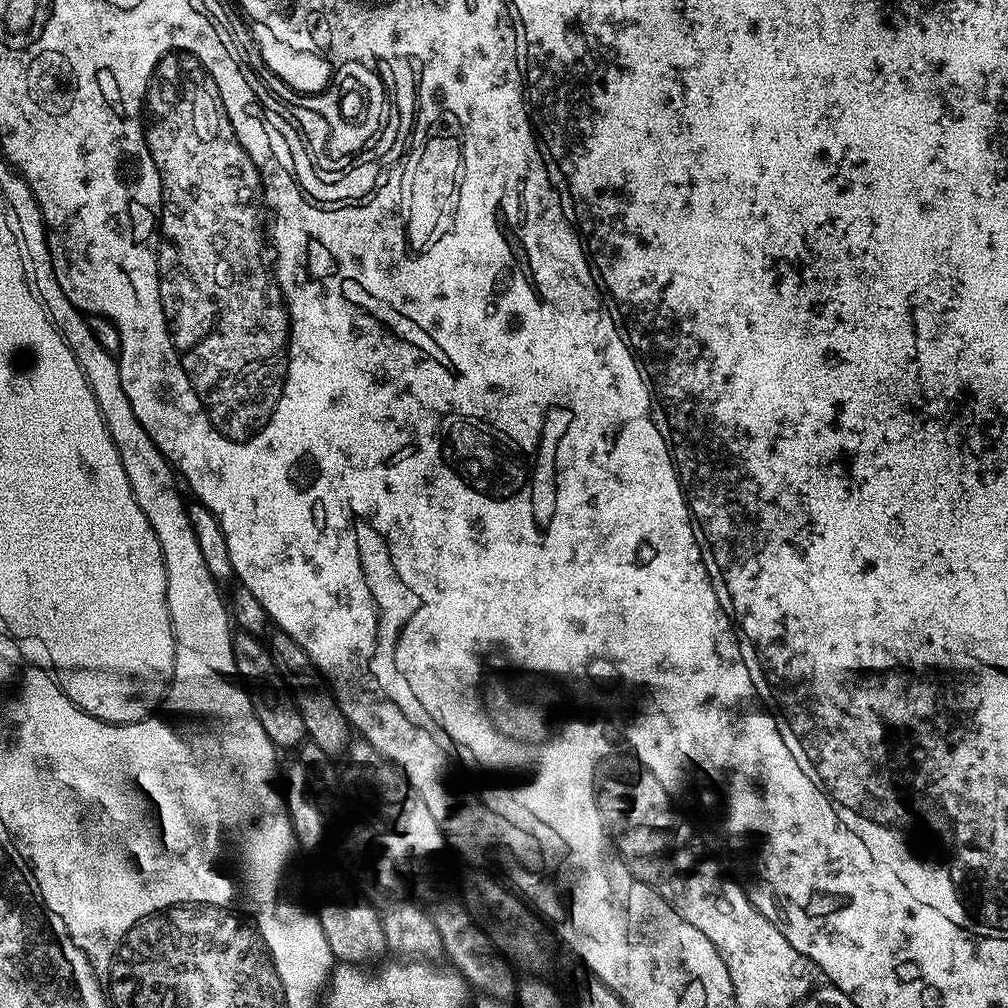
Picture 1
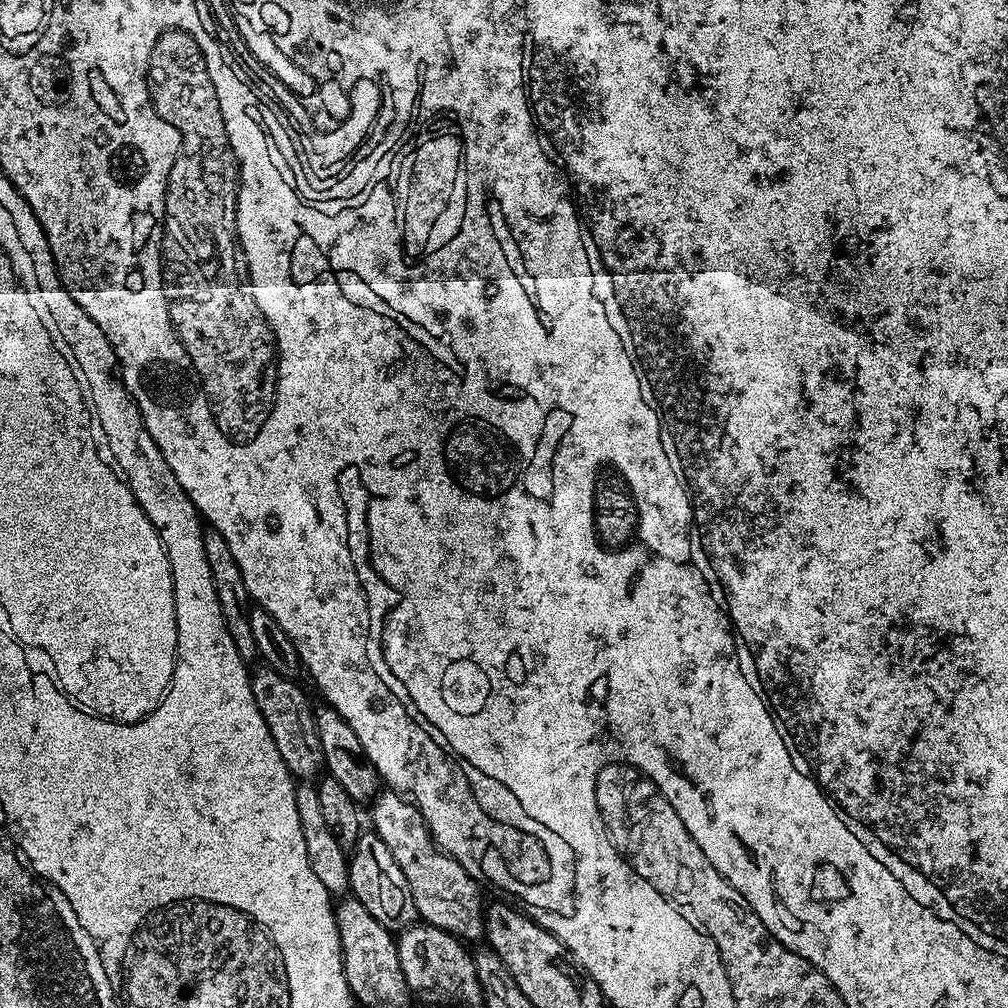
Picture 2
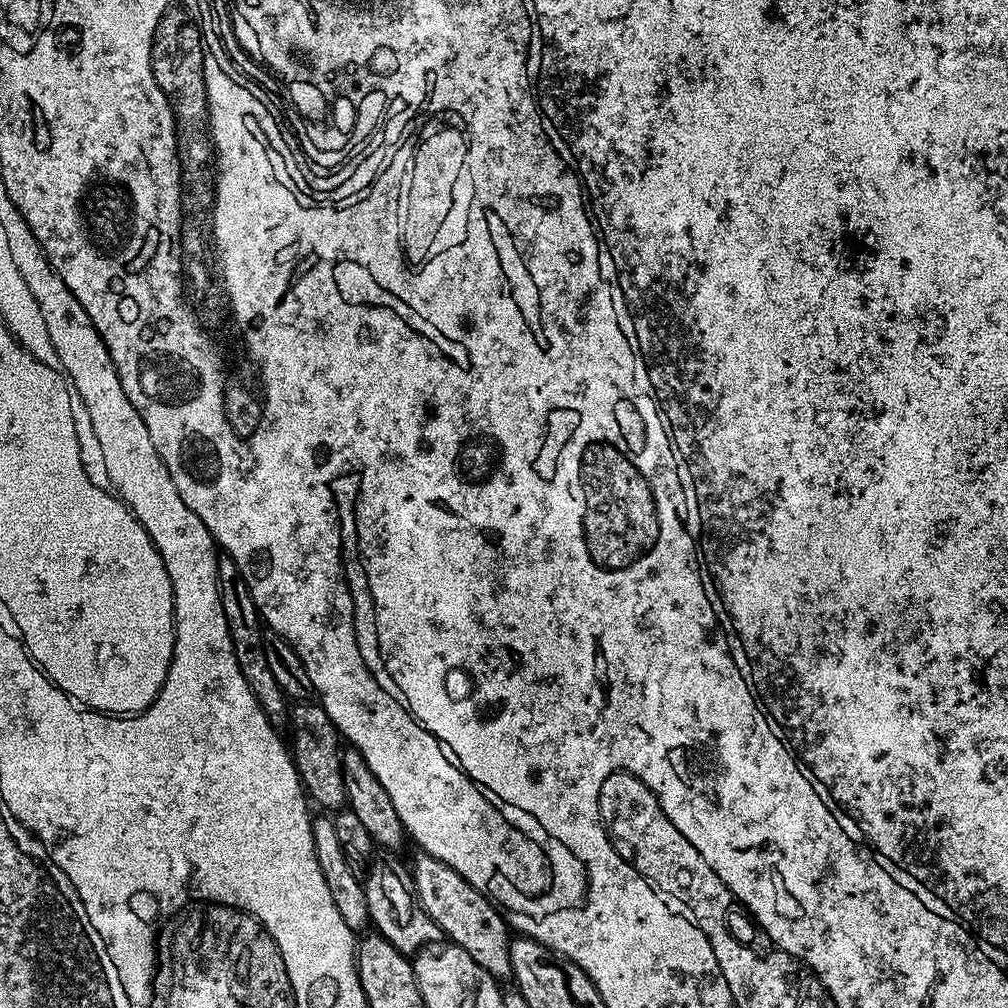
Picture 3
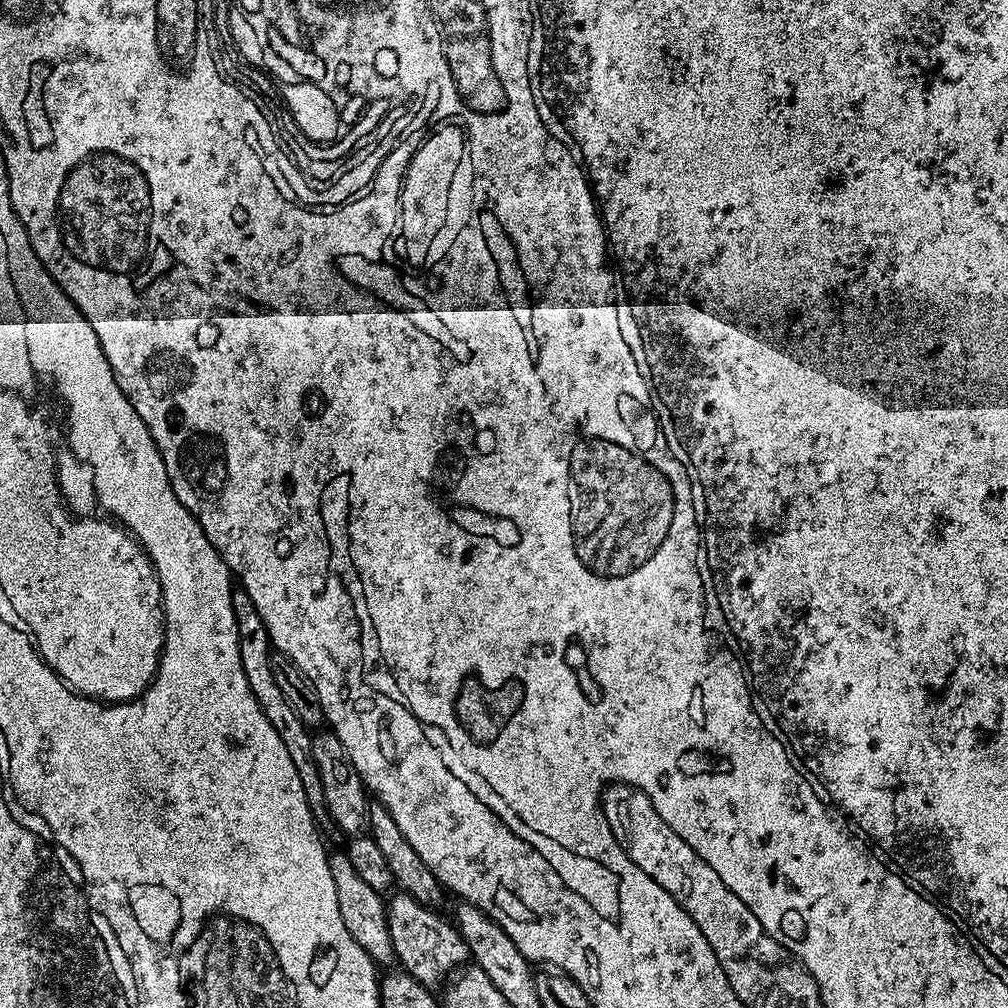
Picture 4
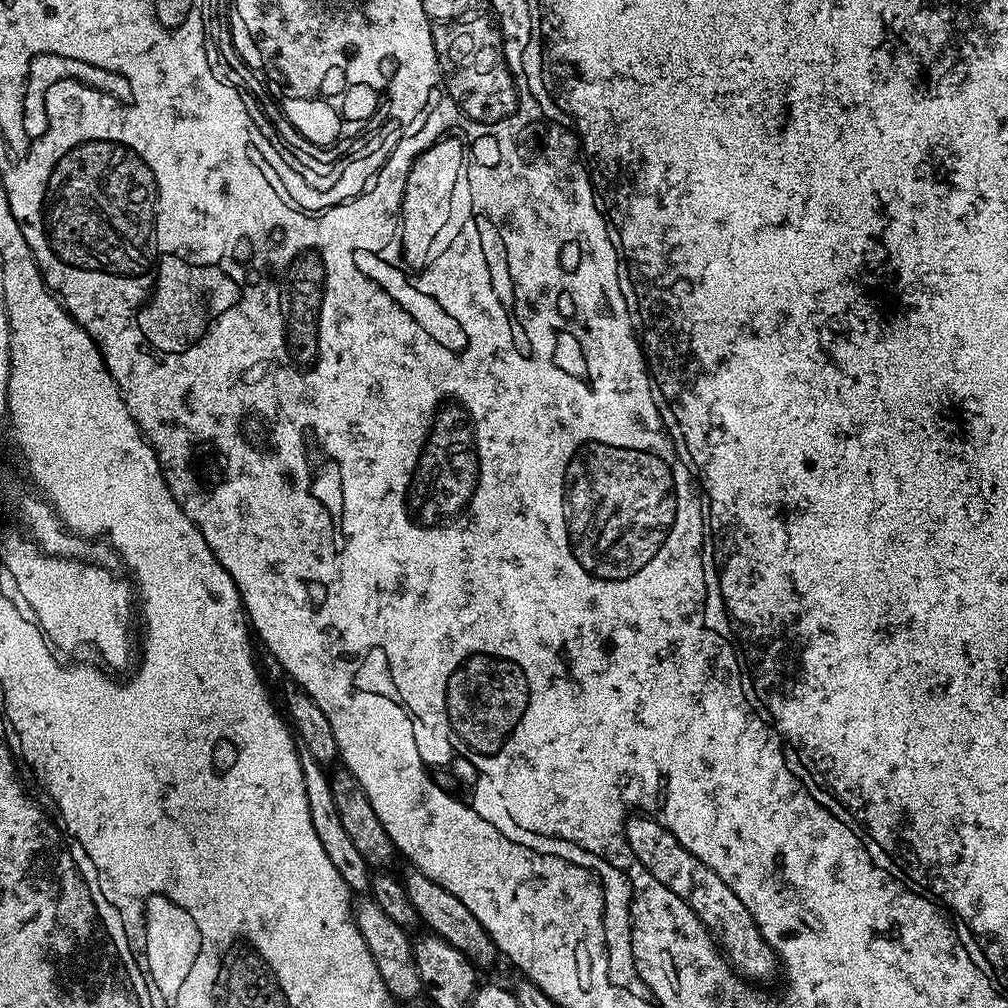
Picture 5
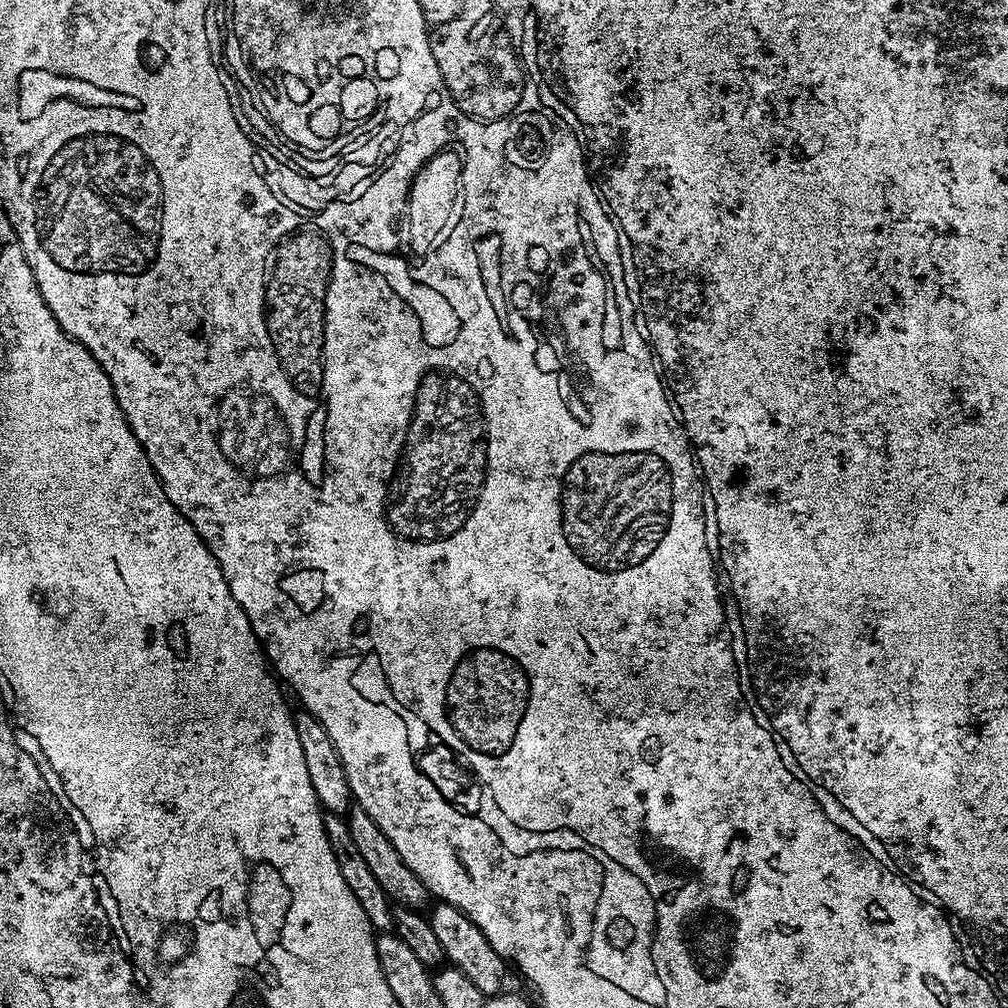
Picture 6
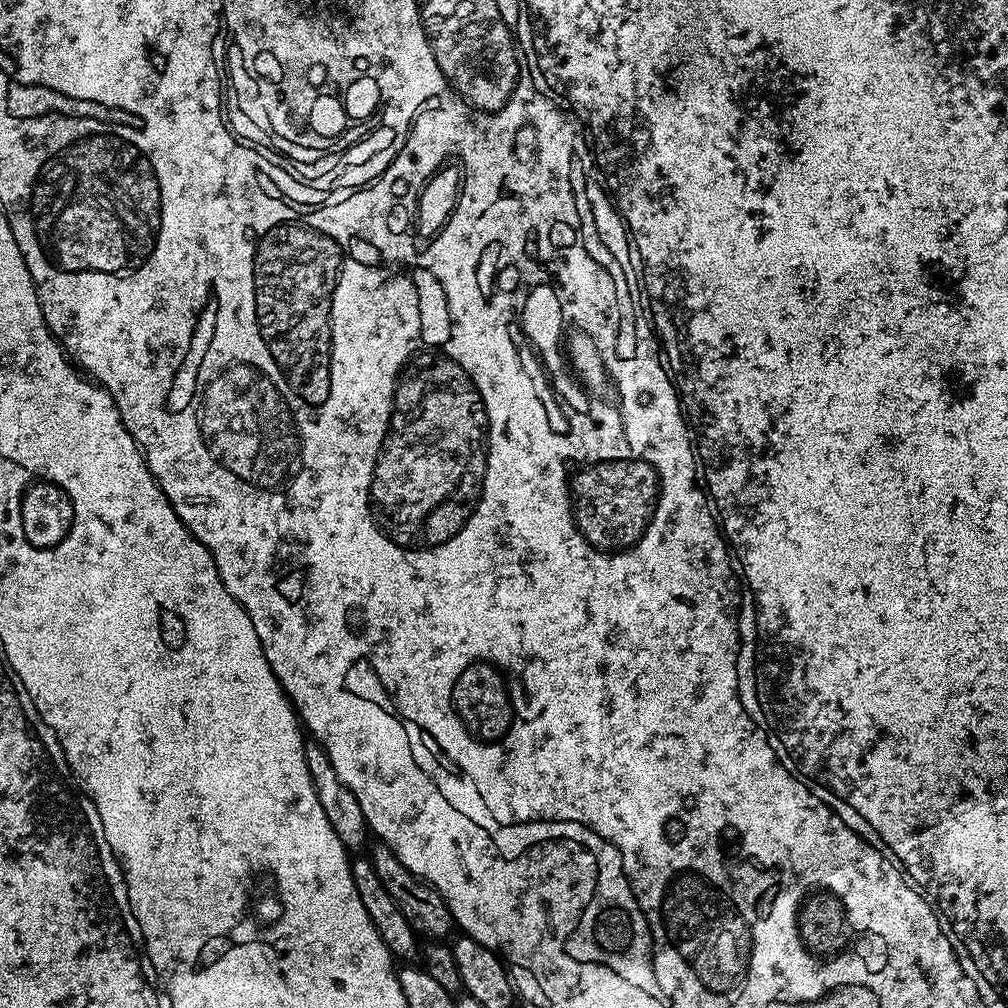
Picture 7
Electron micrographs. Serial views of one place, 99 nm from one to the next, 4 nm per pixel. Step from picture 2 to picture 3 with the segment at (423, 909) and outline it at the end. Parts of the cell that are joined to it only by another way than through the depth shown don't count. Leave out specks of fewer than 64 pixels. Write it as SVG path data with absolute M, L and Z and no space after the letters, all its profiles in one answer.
M417 851L416 857L410 860L410 875L416 887L416 897L420 905L434 918L441 933L451 943L462 946L482 970L486 970L498 982L507 981L512 974L510 962L510 946L512 940L508 936L508 924L503 920L501 909L488 897L483 896L458 870L450 870L446 862L438 862L430 854Z

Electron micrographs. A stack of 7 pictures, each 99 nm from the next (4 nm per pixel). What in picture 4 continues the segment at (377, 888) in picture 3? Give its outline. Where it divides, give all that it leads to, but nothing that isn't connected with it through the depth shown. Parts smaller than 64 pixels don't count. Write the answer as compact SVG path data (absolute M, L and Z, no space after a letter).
M397 891L391 899L387 901L386 907L390 942L394 946L396 964L403 971L409 972L422 986L429 990L436 990L436 987L439 989L453 973L469 963L468 947L462 934L451 919L443 920L437 909L419 904L405 892Z

